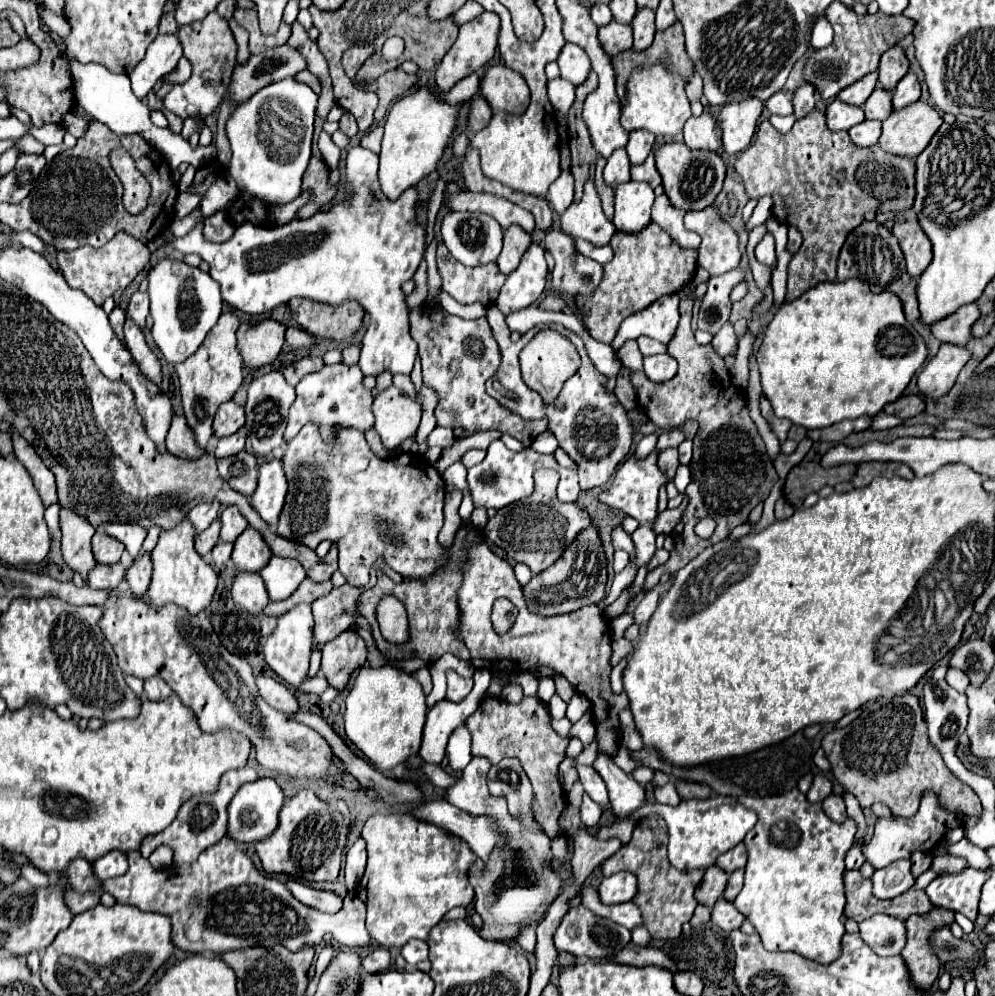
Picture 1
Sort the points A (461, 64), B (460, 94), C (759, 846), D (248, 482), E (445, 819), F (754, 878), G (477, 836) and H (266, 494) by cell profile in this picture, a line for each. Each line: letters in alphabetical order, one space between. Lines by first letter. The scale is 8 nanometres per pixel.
A
B
C F
D
E G
H

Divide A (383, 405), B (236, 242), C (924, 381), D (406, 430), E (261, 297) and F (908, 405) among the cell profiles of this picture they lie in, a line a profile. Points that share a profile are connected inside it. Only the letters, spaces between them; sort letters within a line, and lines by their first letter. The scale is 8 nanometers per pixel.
A D
B E
C
F

